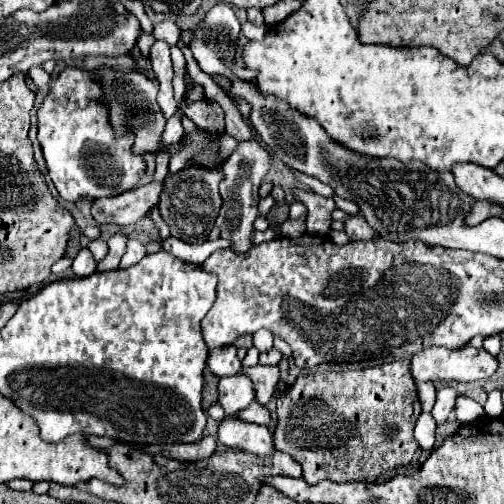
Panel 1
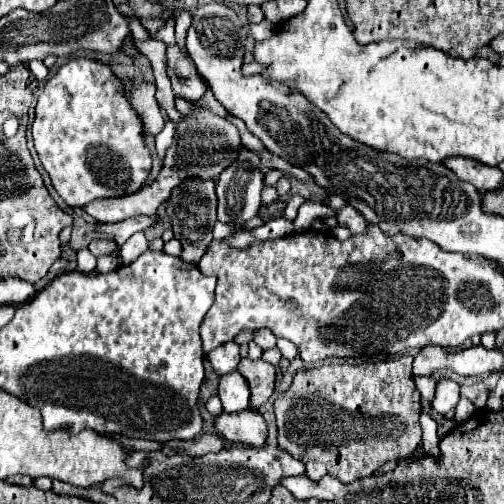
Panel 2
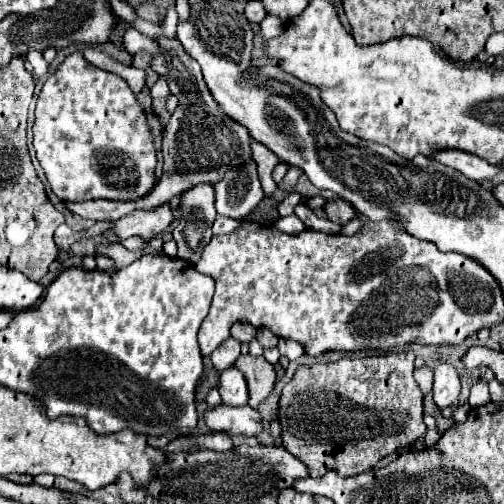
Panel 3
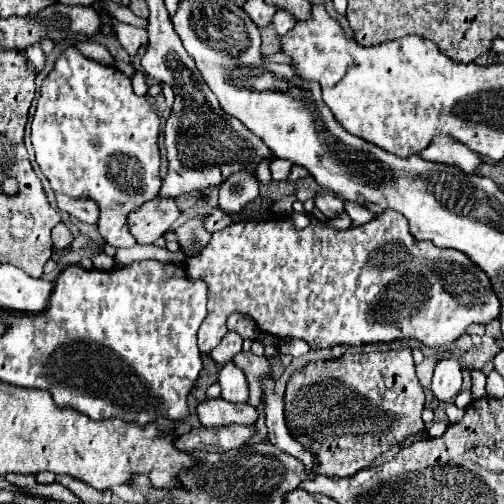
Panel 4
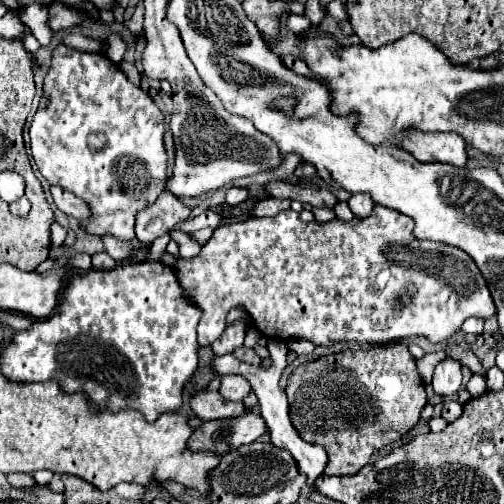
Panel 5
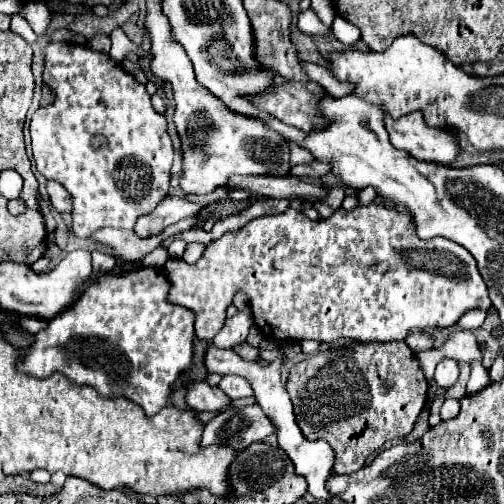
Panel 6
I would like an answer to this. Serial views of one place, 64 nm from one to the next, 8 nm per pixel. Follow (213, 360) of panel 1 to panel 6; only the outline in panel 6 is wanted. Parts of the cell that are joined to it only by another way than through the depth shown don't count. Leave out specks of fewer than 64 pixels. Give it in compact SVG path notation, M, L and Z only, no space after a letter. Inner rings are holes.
M250 308L236 312L232 318L226 318L222 330L216 334L216 338L212 342L218 348L234 348L236 344L242 344L246 340L252 324L254 324L254 320L252 320Z

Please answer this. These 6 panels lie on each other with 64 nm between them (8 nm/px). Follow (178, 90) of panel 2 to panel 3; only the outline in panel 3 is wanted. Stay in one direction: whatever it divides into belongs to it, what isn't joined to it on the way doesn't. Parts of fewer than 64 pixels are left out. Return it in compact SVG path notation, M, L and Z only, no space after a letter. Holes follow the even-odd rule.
M158 36L158 52L150 60L150 68L166 78L170 92L178 98L178 108L172 112L170 122L164 126L164 140L162 140L162 154L164 154L164 174L154 186L154 190L140 200L134 202L112 202L112 200L88 200L72 204L72 214L86 218L86 220L120 220L122 216L130 214L136 208L154 208L172 200L174 196L186 192L196 184L216 184L224 178L228 168L236 168L244 164L244 160L252 160L252 136L248 128L240 126L222 108L216 104L208 86L204 84L200 66L192 60L176 38Z

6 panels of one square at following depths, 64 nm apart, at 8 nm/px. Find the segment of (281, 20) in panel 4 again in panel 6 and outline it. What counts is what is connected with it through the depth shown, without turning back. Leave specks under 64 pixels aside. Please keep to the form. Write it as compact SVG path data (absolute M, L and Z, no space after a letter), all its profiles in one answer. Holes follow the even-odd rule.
M312 8L298 16L298 28L310 36L330 36L330 26L324 26Z

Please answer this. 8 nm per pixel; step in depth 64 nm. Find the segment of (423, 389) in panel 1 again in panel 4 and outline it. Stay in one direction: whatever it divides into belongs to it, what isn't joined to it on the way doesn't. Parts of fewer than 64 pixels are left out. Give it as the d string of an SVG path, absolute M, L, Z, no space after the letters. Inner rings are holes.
M428 356L428 358L424 358L420 364L416 364L416 374L418 374L420 384L422 384L424 388L430 388L430 380L432 380L432 372L434 372L436 362L438 362L436 356Z

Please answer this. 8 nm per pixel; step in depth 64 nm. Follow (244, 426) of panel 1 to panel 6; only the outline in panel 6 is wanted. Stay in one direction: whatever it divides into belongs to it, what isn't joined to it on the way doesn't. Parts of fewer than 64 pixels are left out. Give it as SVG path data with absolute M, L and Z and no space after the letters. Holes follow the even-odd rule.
M190 382L186 386L186 404L198 412L220 410L230 404L228 396L220 392L218 386L210 386L208 382Z

